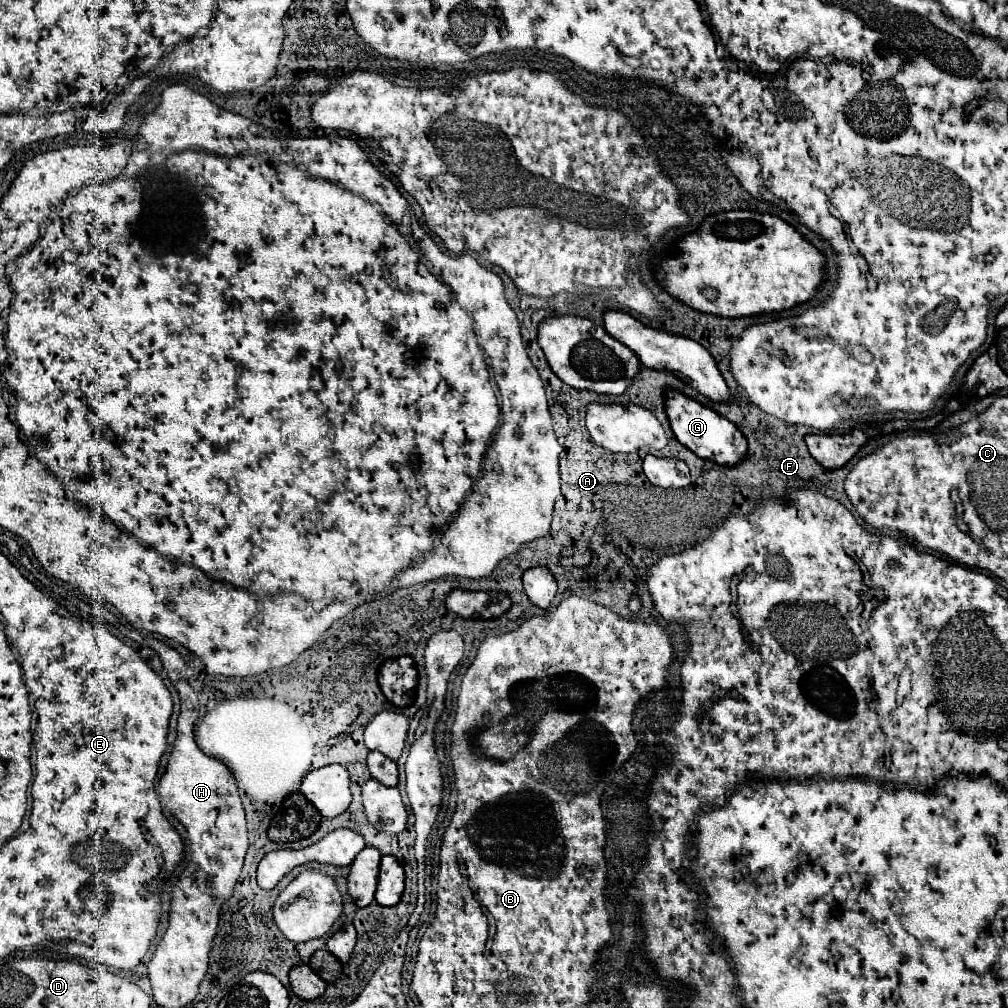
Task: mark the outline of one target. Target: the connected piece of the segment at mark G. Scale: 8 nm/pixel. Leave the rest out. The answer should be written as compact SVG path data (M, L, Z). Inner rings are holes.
M665 391L665 413L669 417L669 423L677 441L685 445L687 449L691 449L695 455L703 459L711 459L719 465L735 465L745 457L747 441L743 433L729 419L701 405L699 401L689 399L687 395L681 395L679 391Z

